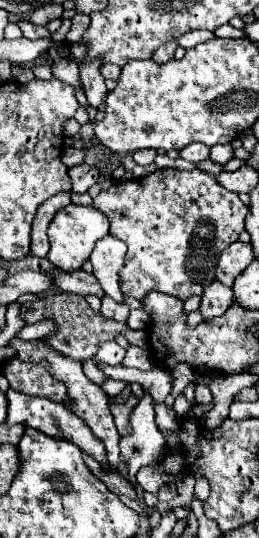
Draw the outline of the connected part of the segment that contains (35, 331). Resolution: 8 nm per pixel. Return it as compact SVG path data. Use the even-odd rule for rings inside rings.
M44 319L44 321L38 321L34 325L26 325L16 337L20 337L20 339L42 339L48 335L50 337L56 335L56 331L58 331L56 323L52 319Z

